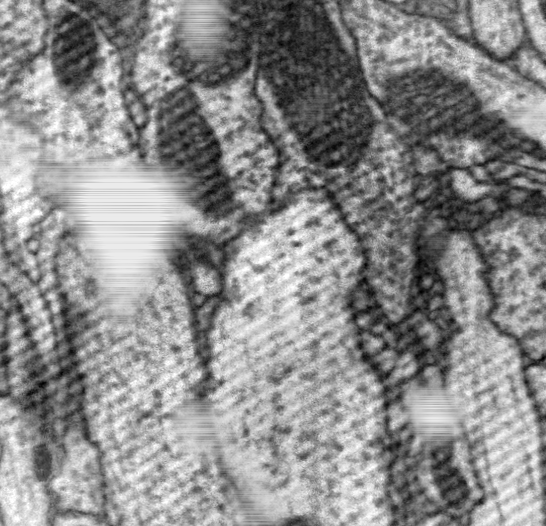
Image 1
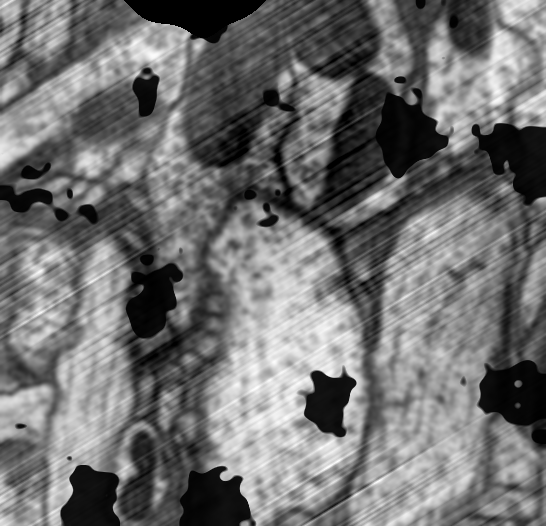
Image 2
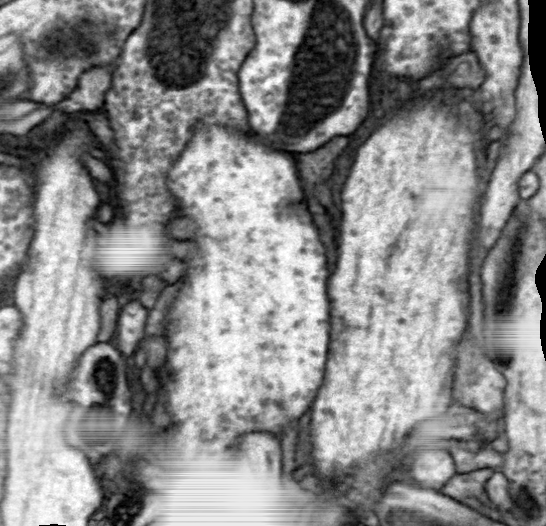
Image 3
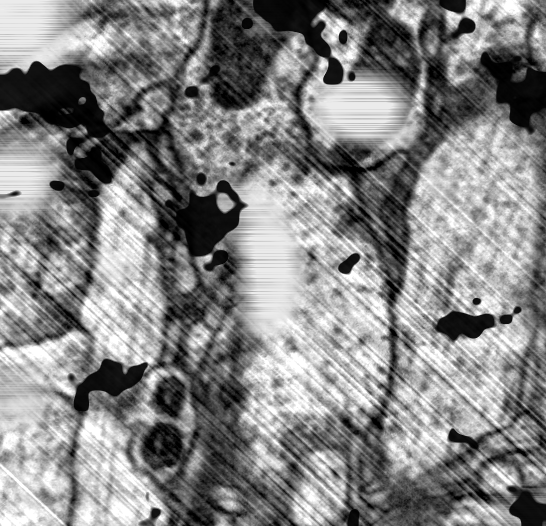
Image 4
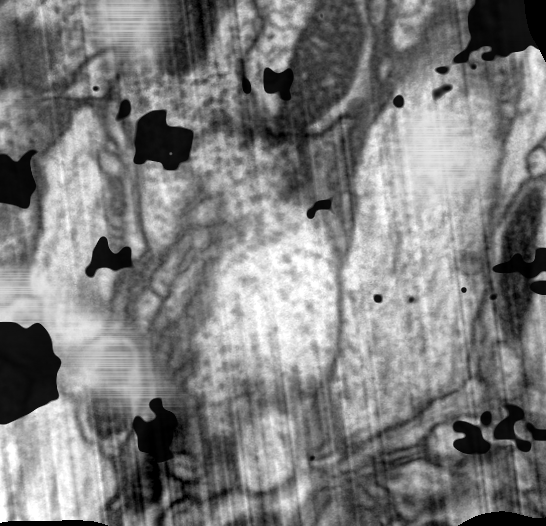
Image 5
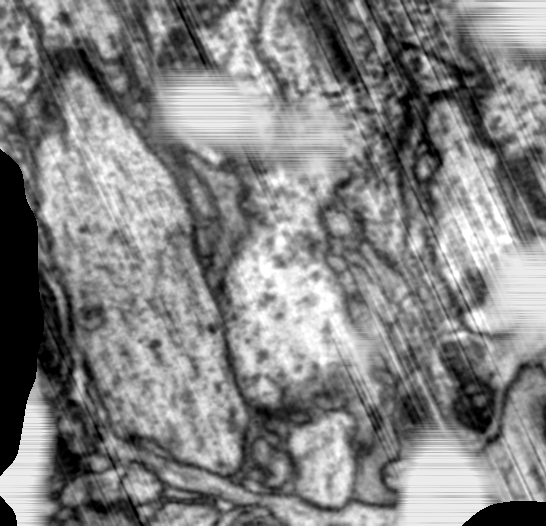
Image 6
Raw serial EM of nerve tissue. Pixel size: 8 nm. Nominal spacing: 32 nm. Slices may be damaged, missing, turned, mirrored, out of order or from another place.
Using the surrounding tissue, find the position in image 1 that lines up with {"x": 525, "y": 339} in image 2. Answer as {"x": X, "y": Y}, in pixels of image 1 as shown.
{"x": 50, "y": 367}

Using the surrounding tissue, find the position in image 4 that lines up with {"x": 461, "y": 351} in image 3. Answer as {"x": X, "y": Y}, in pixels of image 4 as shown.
{"x": 526, "y": 365}

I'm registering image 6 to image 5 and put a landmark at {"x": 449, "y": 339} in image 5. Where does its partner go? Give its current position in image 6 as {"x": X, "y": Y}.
{"x": 123, "y": 390}

